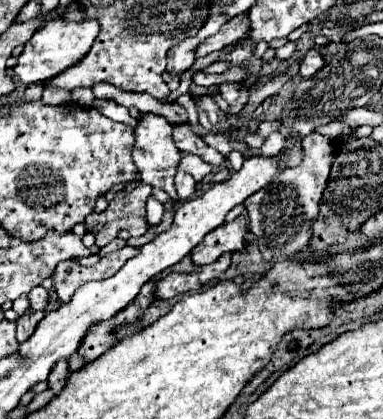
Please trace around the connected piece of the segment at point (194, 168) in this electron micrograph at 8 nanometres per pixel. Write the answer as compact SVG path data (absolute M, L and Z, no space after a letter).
M184 154L184 156L182 156L182 160L180 160L178 170L184 170L184 172L192 174L196 182L204 180L208 174L212 174L212 172L214 172L214 168L212 168L210 164L206 164L204 160L200 160L200 158L198 158L198 156L194 156L194 154Z

